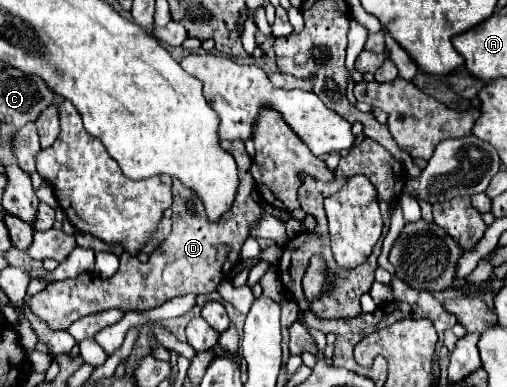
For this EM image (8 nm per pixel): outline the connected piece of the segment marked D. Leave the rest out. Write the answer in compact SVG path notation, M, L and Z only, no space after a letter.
M222 140L220 146L230 152L238 164L240 186L236 190L236 198L232 210L224 214L220 222L208 222L204 214L204 204L196 194L192 194L182 182L172 182L172 232L166 240L158 244L154 252L150 252L148 262L138 262L130 254L120 256L118 272L104 280L94 274L80 274L78 278L66 278L60 282L50 282L46 290L38 292L32 308L36 318L44 320L50 330L68 330L72 322L82 316L122 308L122 310L150 310L162 306L166 300L172 300L182 294L210 294L216 286L228 278L236 262L240 260L240 246L246 238L250 238L250 228L258 222L262 214L262 206L252 200L250 192L254 188L254 178L250 174L250 162L244 142L240 140Z

